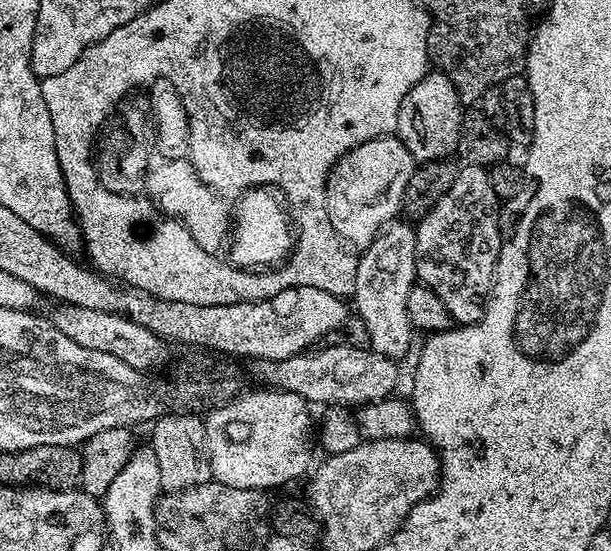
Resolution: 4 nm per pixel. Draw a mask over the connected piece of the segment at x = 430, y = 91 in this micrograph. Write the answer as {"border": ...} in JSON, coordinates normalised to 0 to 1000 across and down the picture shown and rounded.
{"border":[[[699,131],[681,152],[681,160],[661,174],[661,189],[655,189],[648,247],[664,263],[679,296],[735,289],[741,281],[736,278],[751,270],[756,254],[758,205],[759,191],[733,138]]]}

